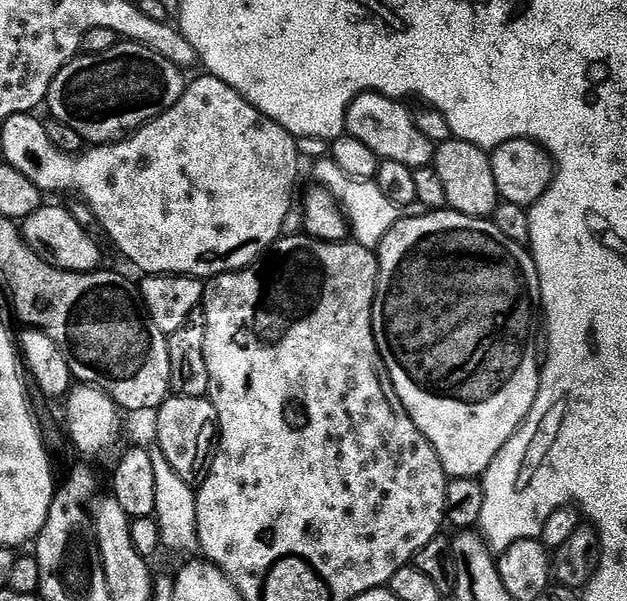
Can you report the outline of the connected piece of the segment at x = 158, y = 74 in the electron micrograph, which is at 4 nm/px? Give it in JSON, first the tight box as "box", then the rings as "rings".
{"box":[46,43,185,146],"rings":[[[118,43],[110,47],[110,51],[102,51],[102,55],[78,55],[69,65],[62,67],[62,71],[58,71],[48,92],[46,109],[52,112],[51,116],[55,120],[76,131],[85,143],[98,146],[123,141],[169,109],[185,88],[185,78],[180,78],[183,77],[181,70],[161,61],[153,49],[135,43]]]}

